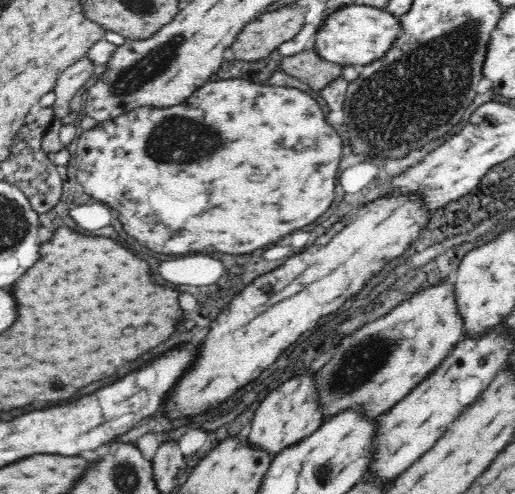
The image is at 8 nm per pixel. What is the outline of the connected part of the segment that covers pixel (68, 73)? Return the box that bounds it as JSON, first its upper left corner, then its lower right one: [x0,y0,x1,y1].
[51,55,94,119]

